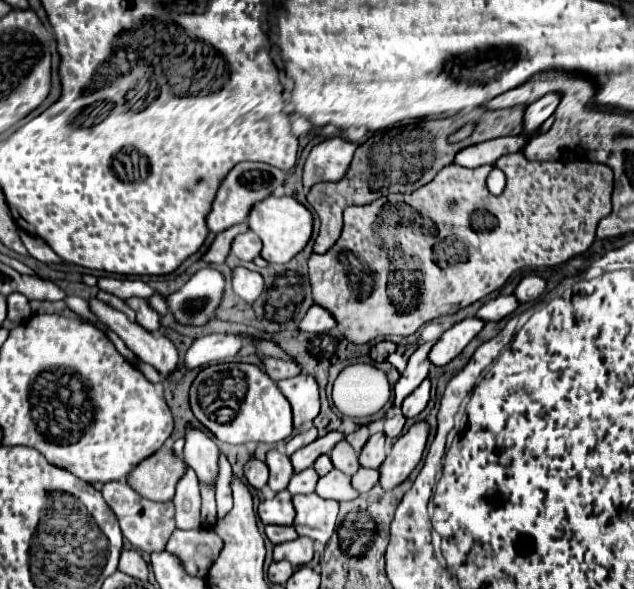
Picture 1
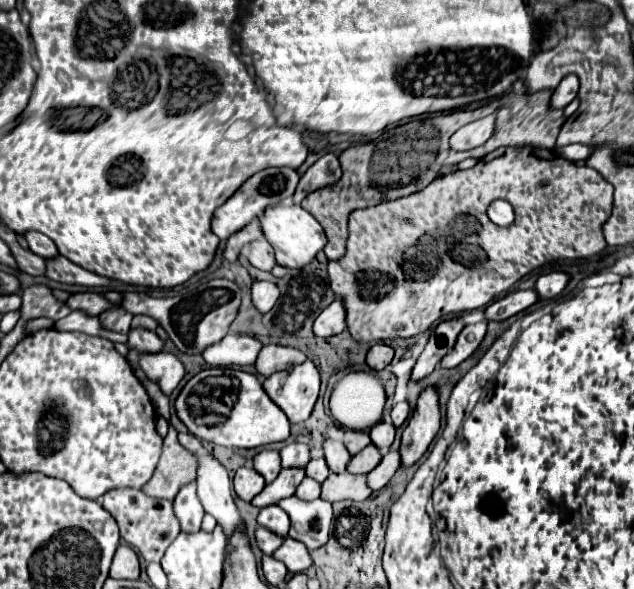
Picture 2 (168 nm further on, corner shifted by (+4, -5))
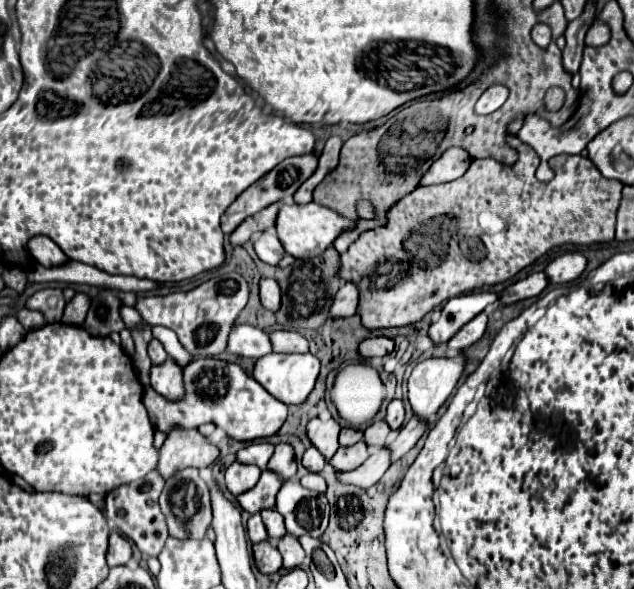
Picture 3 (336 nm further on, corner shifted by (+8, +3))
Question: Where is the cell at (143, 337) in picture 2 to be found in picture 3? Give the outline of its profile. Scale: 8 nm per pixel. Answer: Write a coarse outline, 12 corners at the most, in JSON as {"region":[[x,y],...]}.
{"region":[[158,339],[148,345],[153,365],[162,364],[167,353]]}

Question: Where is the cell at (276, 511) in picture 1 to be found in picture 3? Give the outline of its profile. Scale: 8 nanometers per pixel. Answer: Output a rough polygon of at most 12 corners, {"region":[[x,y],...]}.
{"region":[[264,509],[262,519],[270,539],[286,535],[284,517]]}

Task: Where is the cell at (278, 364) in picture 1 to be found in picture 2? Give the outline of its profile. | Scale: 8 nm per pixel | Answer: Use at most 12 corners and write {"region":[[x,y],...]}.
{"region":[[282,345],[262,347],[254,367],[268,377],[300,365],[306,355]]}

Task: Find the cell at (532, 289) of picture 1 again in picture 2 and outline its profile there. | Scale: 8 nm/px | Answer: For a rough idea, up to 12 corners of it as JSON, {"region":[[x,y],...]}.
{"region":[[554,271],[538,277],[534,291],[552,299],[566,287],[568,275]]}

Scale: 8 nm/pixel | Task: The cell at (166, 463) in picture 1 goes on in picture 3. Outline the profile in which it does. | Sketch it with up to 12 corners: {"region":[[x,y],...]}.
{"region":[[174,429],[162,449],[164,479],[208,467],[220,451],[198,429]]}

